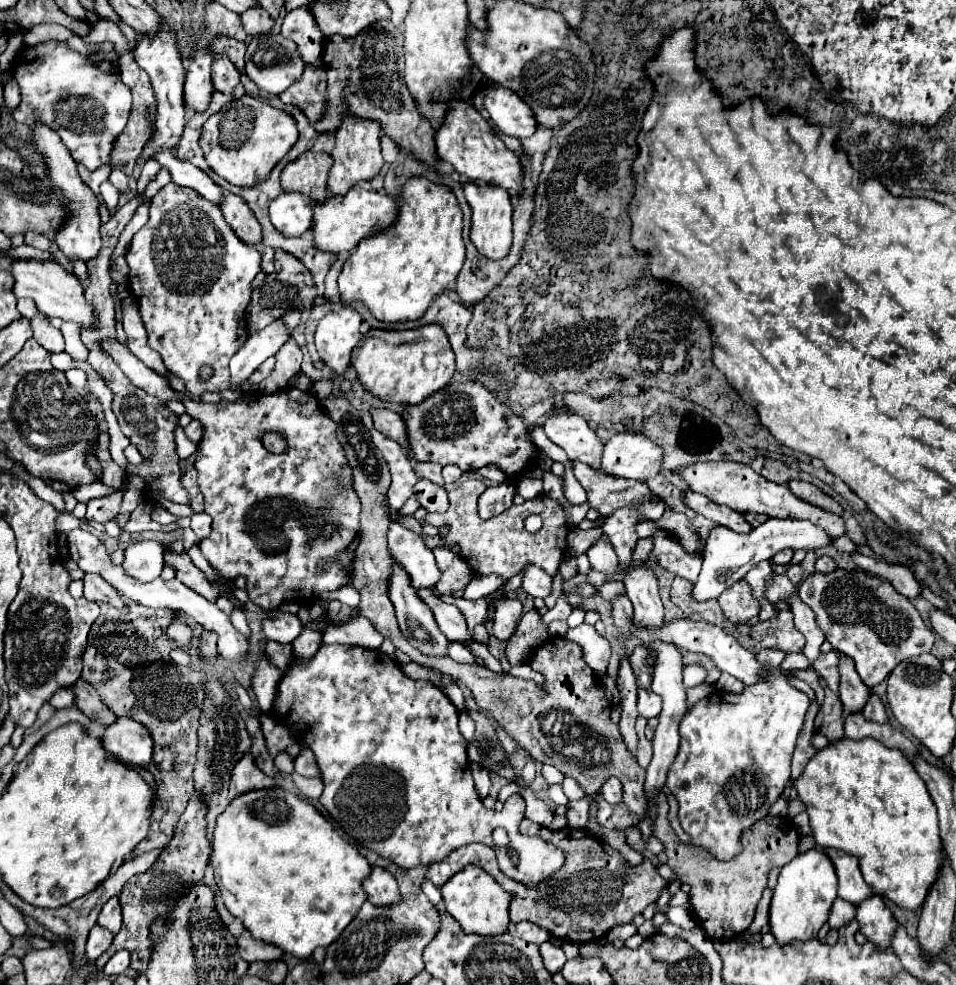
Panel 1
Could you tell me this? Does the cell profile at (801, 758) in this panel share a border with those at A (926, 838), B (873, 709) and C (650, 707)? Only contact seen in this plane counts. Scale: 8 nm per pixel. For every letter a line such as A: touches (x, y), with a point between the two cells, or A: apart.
A: touches (805, 764)
B: apart
C: apart

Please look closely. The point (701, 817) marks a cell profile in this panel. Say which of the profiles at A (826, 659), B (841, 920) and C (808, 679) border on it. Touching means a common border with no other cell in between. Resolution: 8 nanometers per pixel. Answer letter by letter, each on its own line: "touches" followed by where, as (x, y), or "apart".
A: apart
B: apart
C: touches (794, 686)

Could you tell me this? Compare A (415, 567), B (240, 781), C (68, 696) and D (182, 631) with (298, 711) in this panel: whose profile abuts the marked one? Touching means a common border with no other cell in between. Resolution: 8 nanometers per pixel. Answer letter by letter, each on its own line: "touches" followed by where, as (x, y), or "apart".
A: apart
B: apart
C: apart
D: apart

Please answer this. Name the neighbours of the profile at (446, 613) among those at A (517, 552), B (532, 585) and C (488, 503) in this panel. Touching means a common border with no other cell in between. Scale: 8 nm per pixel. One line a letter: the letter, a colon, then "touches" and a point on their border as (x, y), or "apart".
A: apart
B: apart
C: apart

